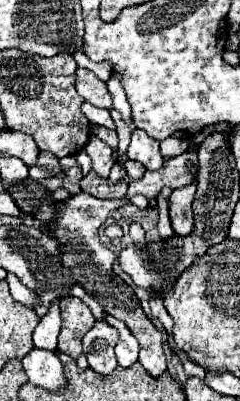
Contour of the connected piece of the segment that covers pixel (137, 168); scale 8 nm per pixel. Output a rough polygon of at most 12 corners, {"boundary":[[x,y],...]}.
{"boundary":[[127,160],[124,167],[133,180],[142,178],[146,171],[140,162]]}

